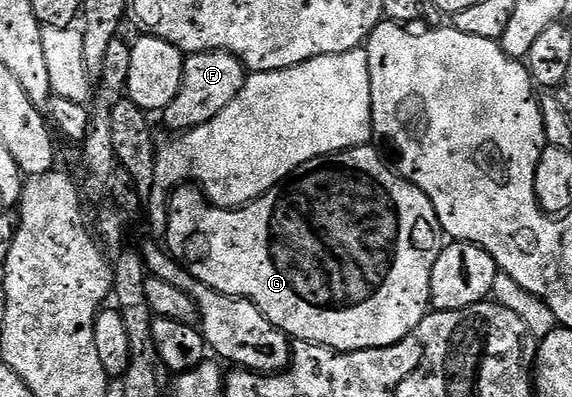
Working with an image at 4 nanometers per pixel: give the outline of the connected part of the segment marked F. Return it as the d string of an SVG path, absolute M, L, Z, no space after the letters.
M203 51L187 56L184 60L184 84L180 86L178 97L174 97L162 112L165 125L172 133L183 133L214 121L214 117L218 117L218 113L238 97L248 76L244 62L228 51Z

